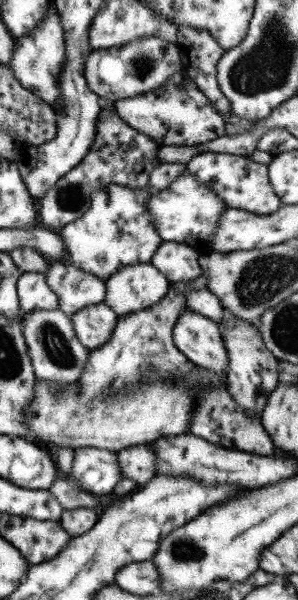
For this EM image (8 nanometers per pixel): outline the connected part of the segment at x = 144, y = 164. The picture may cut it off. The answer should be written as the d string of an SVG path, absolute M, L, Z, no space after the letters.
M108 105L98 114L96 138L82 162L69 170L58 182L46 191L40 202L40 222L46 228L60 229L75 222L89 208L90 188L102 188L104 184L119 184L138 189L150 182L150 171L162 164L158 157L160 146L145 134L140 134L128 126L118 116L112 105Z

